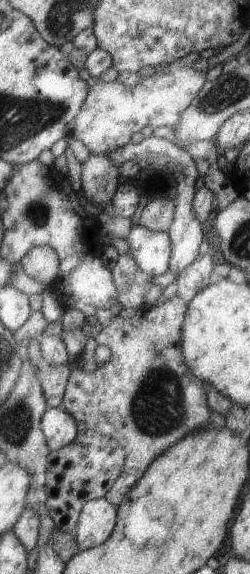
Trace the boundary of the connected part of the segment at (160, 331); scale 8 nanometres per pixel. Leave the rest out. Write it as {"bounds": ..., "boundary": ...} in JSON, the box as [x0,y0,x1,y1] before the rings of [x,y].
{"bounds":[61,295,211,507],"boundary":[[[178,295],[162,305],[144,305],[136,310],[122,308],[114,315],[111,323],[104,326],[95,337],[96,344],[103,344],[112,350],[110,361],[94,371],[75,371],[69,378],[61,407],[70,413],[76,422],[84,422],[88,430],[108,435],[124,449],[125,463],[122,474],[105,496],[105,499],[116,507],[122,504],[128,491],[136,486],[149,464],[160,456],[166,447],[182,439],[184,433],[211,423],[206,384],[188,368],[183,355],[182,329],[186,309],[186,301]]]}

